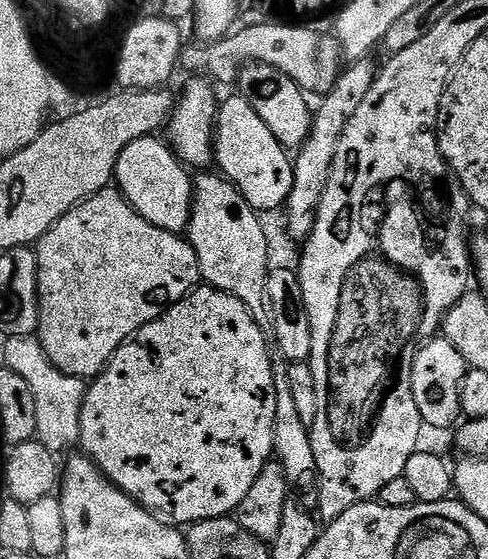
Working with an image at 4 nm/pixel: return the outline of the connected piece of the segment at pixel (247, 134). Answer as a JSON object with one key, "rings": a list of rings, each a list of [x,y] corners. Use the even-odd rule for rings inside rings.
{"rings":[[[234,96],[218,105],[213,152],[216,169],[237,187],[253,210],[280,211],[284,207],[291,196],[293,158],[290,151],[271,136],[271,128],[259,120],[259,112],[251,108],[246,98]]]}

